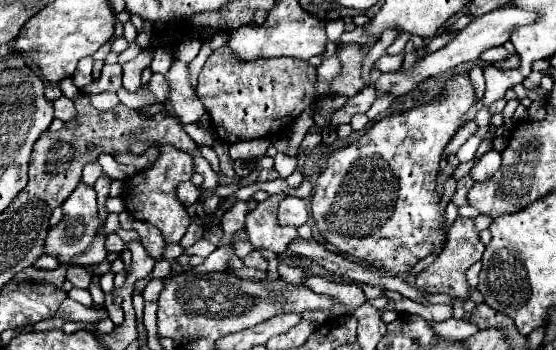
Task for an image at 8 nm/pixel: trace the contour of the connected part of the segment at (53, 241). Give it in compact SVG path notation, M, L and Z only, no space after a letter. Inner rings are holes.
M84 182L72 192L72 196L62 204L64 216L58 226L52 226L48 230L48 236L44 240L44 254L52 254L58 258L60 264L72 262L78 254L82 254L94 240L98 228L100 228L100 216L98 216L98 206L96 206L96 192L94 188L88 188Z

